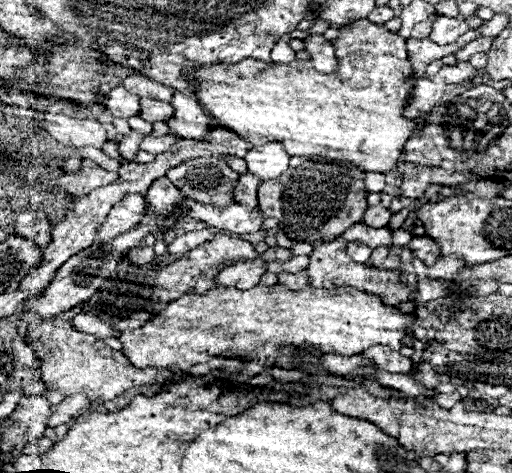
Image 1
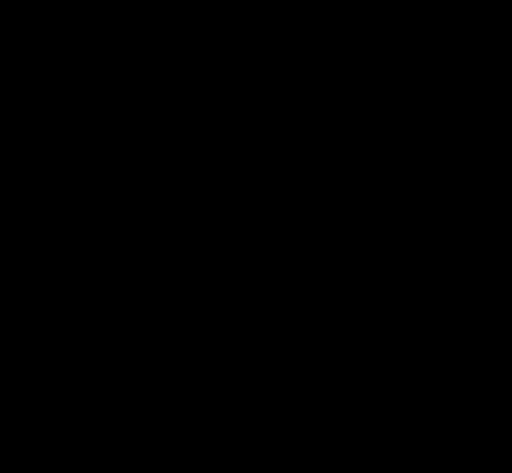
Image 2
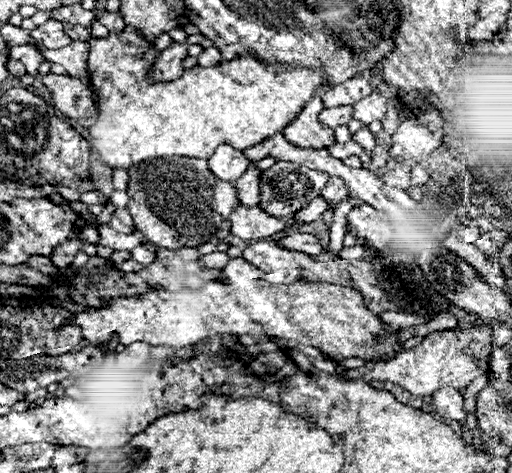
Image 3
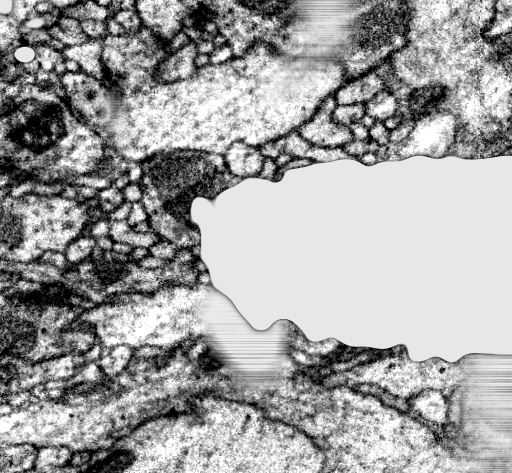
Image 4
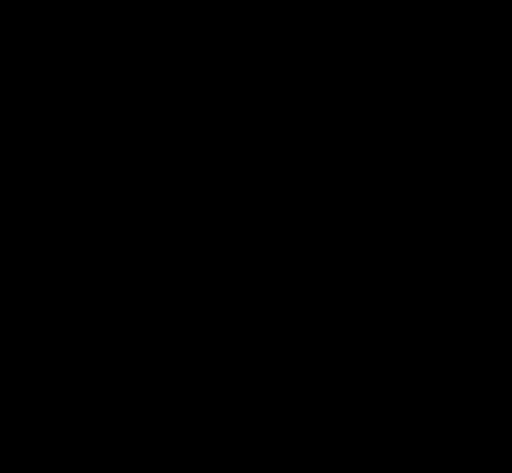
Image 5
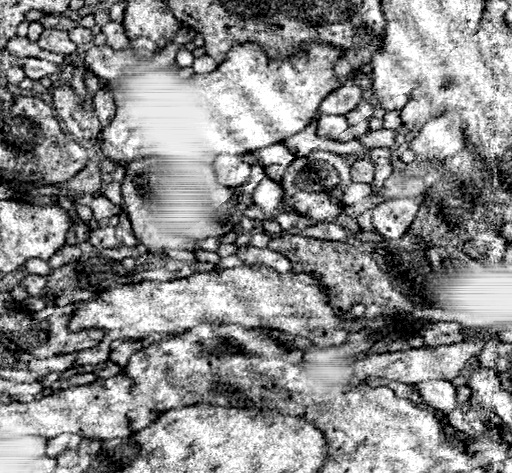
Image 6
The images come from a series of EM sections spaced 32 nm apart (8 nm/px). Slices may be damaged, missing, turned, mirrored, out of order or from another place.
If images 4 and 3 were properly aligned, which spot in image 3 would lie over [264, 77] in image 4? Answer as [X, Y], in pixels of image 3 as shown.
[249, 80]

